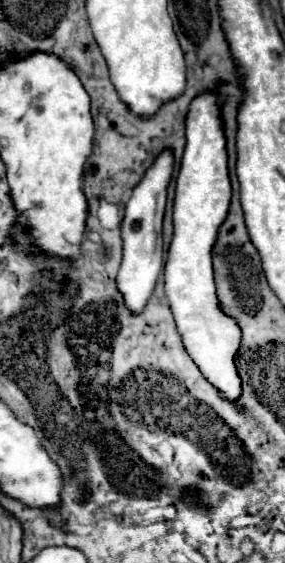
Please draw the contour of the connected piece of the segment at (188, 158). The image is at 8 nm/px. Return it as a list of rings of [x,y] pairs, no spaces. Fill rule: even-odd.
[[[213,93],[195,97],[193,105],[189,107],[187,145],[177,175],[173,211],[175,233],[165,263],[165,293],[185,349],[205,377],[233,401],[241,395],[241,379],[237,377],[237,367],[233,363],[241,343],[241,329],[235,319],[227,317],[219,307],[211,265],[211,247],[217,239],[217,227],[221,221],[225,221],[231,201],[225,135],[219,107],[221,99],[213,97]]]

